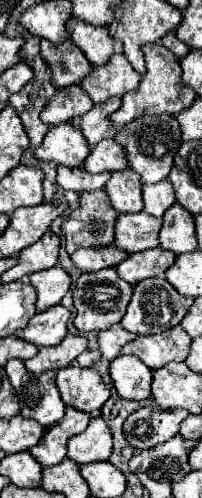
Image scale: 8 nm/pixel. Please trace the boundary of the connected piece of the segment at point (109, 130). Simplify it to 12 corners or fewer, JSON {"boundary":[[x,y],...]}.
{"boundary":[[121,97],[93,105],[71,123],[83,129],[89,145],[117,135],[109,115]]}

